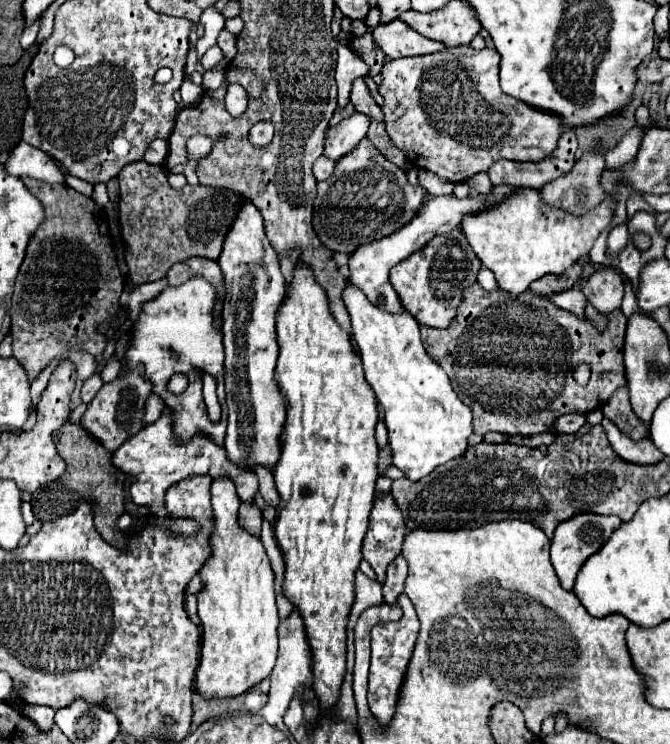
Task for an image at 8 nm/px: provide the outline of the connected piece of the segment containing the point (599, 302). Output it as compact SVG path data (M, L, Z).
M606 267L606 269L596 271L588 279L582 293L600 313L612 313L622 303L624 283L618 271L614 271L612 267Z

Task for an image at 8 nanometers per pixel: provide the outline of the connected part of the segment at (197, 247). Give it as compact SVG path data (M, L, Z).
M136 161L124 167L118 175L120 181L120 225L122 225L122 237L126 243L126 265L130 281L150 283L158 281L166 275L166 271L184 259L190 257L208 257L218 259L222 251L224 235L232 223L232 217L236 215L236 207L242 199L240 193L234 193L232 189L214 189L204 185L185 185L181 190L175 190L168 185L168 175L162 165L150 165L146 161Z

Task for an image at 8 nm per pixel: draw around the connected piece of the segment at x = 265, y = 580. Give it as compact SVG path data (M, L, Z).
M216 477L210 487L214 527L210 535L212 555L198 577L204 587L198 597L202 621L202 651L196 671L196 689L206 697L234 697L270 675L278 651L278 613L274 573L262 539L238 521L240 499L228 477Z

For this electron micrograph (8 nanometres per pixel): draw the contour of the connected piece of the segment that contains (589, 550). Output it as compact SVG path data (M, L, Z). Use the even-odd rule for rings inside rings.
M580 513L580 515L570 517L568 521L562 521L556 527L554 539L552 539L552 547L550 547L550 557L552 557L552 565L556 569L556 575L560 579L560 585L564 589L572 589L574 587L580 567L586 563L586 559L590 555L594 555L610 539L610 535L620 527L620 523L622 523L622 519L616 517L616 515Z

